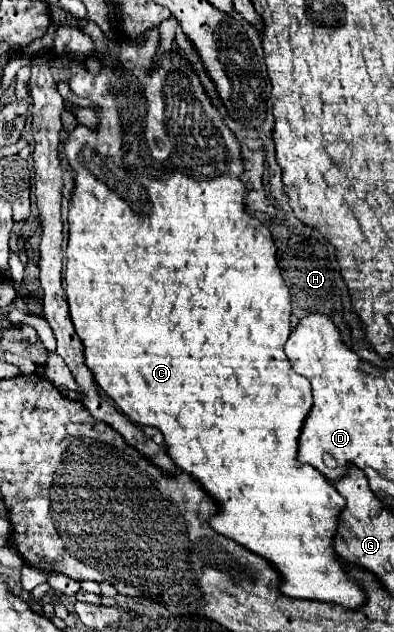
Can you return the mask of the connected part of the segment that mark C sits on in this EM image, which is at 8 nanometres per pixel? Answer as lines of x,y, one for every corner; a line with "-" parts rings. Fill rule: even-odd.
87,21
83,27
87,35
95,41
97,51
101,53
105,47
111,47
111,57
103,59
103,69
97,75
91,75
85,67
85,63
79,61
67,61
71,79
69,87
77,97
91,99
99,107
99,129
87,129
83,125
77,125
69,139
63,145
63,153
75,171
75,189
71,195
71,207
69,207
69,245
67,245
67,271
65,271
65,283
67,283
67,303
71,311
71,321
75,325
75,331
83,343
85,353
85,365
91,369
95,383
99,389
137,425
151,425
159,429
165,437
167,455
173,459
173,463
187,475
193,475
197,483
215,499
219,511
211,517
211,527
219,531
221,535
233,539
235,543
247,547
251,553
265,557
281,575
281,593
287,593
287,597
295,599
309,599
309,601
323,601
323,603
335,603
345,609
359,609
363,603
367,603
363,587
349,577
343,563
339,561
335,549
333,549
333,537
337,533
339,515
345,509
345,499
337,493
337,489
315,471
311,465
301,465
297,461
297,443
303,429
303,423
313,407
311,397
311,385
305,377
297,375
289,359
283,353
283,345
289,339
291,333
291,295
289,289
281,277
281,269
277,267
275,259
275,245
273,237
267,227
261,227
261,223
245,213
243,197
245,197
245,185
239,179
243,173
243,161
241,161
241,149
235,139
235,135
227,129
227,125
219,119
217,109
211,105
209,97
203,91
203,85
199,77
189,69
185,59
175,51
163,55
159,59
159,69
151,71
153,55
159,47
159,31
151,29
141,45
135,45
127,37
121,37
119,41
109,41
103,31
93,23

